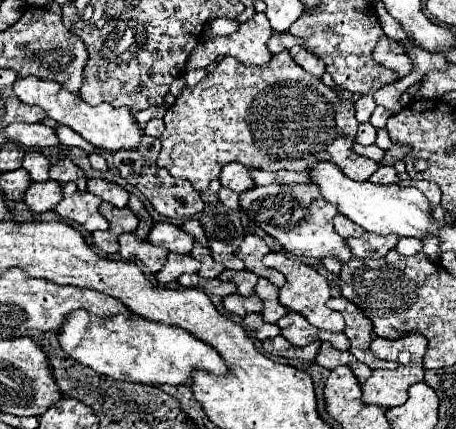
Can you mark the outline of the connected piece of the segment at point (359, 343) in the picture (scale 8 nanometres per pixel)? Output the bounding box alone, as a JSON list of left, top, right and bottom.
[327,298,389,370]

